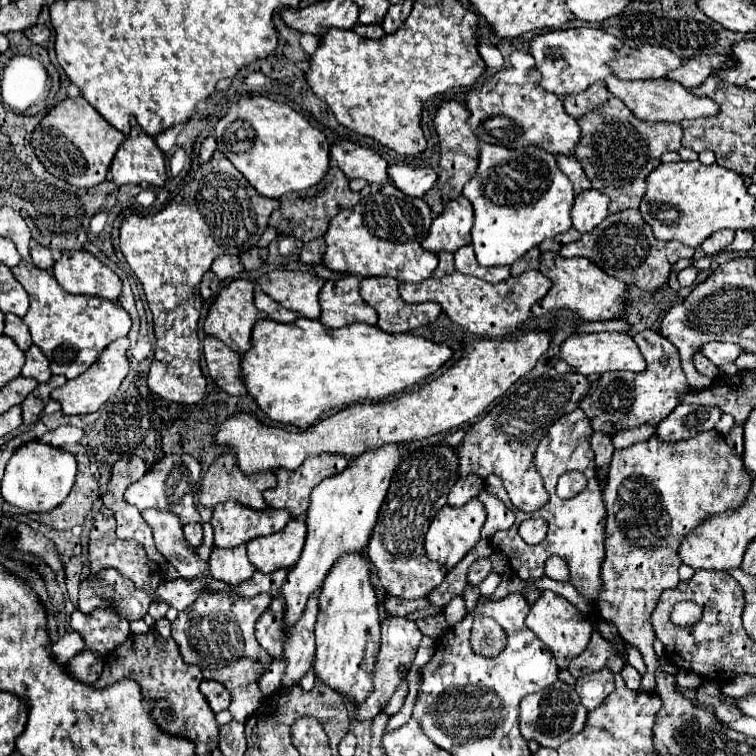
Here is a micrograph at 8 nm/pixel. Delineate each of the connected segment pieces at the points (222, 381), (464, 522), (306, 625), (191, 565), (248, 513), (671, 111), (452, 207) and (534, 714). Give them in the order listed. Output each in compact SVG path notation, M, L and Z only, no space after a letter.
M207 336L203 340L203 354L205 354L209 374L219 388L223 388L231 396L245 394L243 382L239 378L241 368L239 368L239 354L237 352L227 348L215 336Z
M471 500L467 502L465 506L461 508L455 508L455 506L443 506L435 520L431 522L429 530L427 530L427 536L425 536L425 550L427 550L427 556L443 566L447 566L449 570L455 568L455 564L459 560L463 560L463 556L479 542L481 538L481 528L485 524L485 508L479 500Z
M311 596L311 600L303 610L303 616L287 634L285 654L283 654L283 658L287 660L287 672L283 676L281 686L291 686L293 682L299 682L303 674L313 666L313 656L315 656L313 626L317 620L317 610L319 610L317 598Z
M147 508L141 512L143 520L153 528L157 550L177 568L183 578L209 574L205 562L195 556L195 548L183 536L183 524L173 512Z
M235 500L217 504L213 510L213 530L215 546L233 548L235 544L245 544L253 538L279 532L291 520L287 510L253 510Z
M607 76L605 84L613 96L617 96L635 116L639 116L639 120L645 120L645 122L659 122L659 120L681 122L683 118L701 118L701 116L711 116L711 114L719 112L719 106L715 100L693 96L687 88L683 88L675 80L667 80L667 78L627 82L627 80L619 80L615 76Z
M465 196L445 202L445 210L433 220L423 248L429 252L455 252L457 248L471 242L473 226L473 206Z
M561 680L521 700L521 710L519 710L521 736L527 742L535 740L539 746L545 746L545 748L559 748L563 742L567 742L571 736L583 730L585 720L587 720L587 710L581 704L579 694L575 692L573 686L567 686Z

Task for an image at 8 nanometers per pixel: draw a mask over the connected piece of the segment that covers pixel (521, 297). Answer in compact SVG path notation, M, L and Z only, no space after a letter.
M525 270L521 276L509 276L507 280L497 284L489 284L481 278L465 276L461 272L453 272L443 278L427 278L419 284L401 282L399 296L411 304L437 302L441 304L443 312L455 324L461 324L467 332L477 336L501 338L517 332L521 326L527 324L527 318L531 316L531 306L537 300L541 300L549 288L551 288L551 282L539 270Z

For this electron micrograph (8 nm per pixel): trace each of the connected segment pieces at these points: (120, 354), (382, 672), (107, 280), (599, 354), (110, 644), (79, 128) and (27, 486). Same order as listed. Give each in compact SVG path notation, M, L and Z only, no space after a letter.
M119 338L119 340L111 342L101 352L99 360L95 364L91 364L91 368L87 372L83 372L83 376L67 380L61 388L55 388L51 392L51 398L61 404L61 410L65 414L91 414L91 412L97 412L99 406L103 402L107 402L119 390L123 378L129 374L129 360L127 360L127 354L125 354L127 348L129 348L127 338Z
M391 616L391 618L385 618L381 622L381 644L379 644L379 654L375 658L373 692L365 702L355 704L355 720L357 722L369 722L385 708L391 694L397 690L397 686L405 678L405 670L409 670L409 666L411 666L411 662L413 662L413 658L417 654L421 638L423 638L423 634L421 634L421 630L417 628L417 624L413 620Z
M65 250L53 264L53 274L71 294L99 296L111 302L121 296L119 276L87 250Z
M593 332L593 334L573 334L561 344L561 360L565 360L575 372L589 374L605 374L611 370L629 370L641 372L645 368L645 358L639 352L637 344L629 334L623 332Z
M97 608L91 614L73 610L69 624L81 634L87 650L101 656L111 654L131 634L129 620L123 620L113 608Z
M83 96L57 102L31 132L31 146L49 174L79 188L97 186L105 180L111 160L125 140L125 134L113 128Z
M31 440L23 444L11 460L7 462L5 476L1 482L1 494L3 498L27 512L45 512L55 508L71 490L77 474L77 462L75 456L63 448L47 446L39 440Z

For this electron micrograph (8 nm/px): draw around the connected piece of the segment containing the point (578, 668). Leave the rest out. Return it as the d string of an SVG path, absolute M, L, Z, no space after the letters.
M593 632L589 646L583 650L583 654L579 654L575 660L571 660L569 664L569 672L573 678L581 678L589 672L595 672L599 668L603 668L607 664L607 658L613 656L611 644L607 640L603 640L597 632Z

